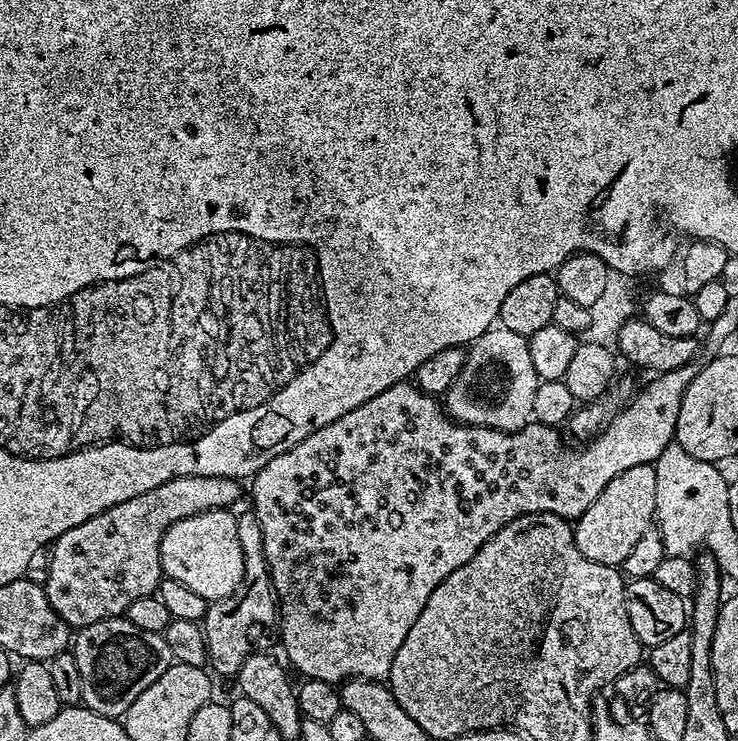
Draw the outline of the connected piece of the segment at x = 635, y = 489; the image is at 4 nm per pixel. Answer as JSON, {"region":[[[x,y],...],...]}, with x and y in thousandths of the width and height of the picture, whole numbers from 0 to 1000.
{"region":[[[882,625],[852,626],[822,644],[824,655],[793,683],[791,692],[778,702],[775,725],[783,742],[789,742],[794,753],[828,757],[828,750],[852,733],[851,717],[860,710],[862,700],[873,691],[873,684],[883,680],[888,637]]]}

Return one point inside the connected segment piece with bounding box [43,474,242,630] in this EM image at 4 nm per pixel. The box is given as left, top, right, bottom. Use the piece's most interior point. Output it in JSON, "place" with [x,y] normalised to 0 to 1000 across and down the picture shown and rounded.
{"place":[129,768]}

